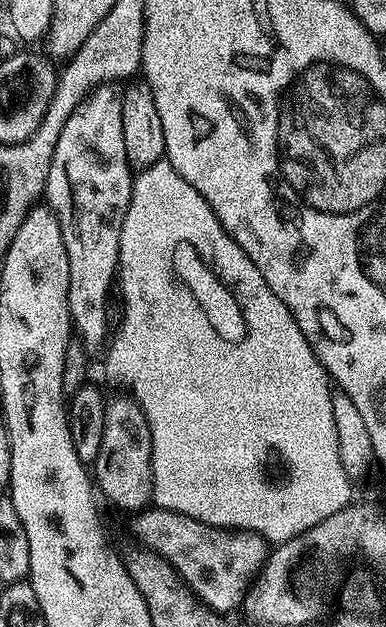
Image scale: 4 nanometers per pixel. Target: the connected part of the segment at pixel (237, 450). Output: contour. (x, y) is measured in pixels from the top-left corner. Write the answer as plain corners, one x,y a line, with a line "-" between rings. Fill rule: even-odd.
162,161
135,174
130,186
128,210
122,223
120,236
120,263
118,266
118,293
124,300
124,314
120,326
115,326
114,336
107,346
108,369
124,385
129,385
131,396
140,404
152,432
152,495
161,506
185,513
190,519
213,525
219,529
246,529
262,535
269,543
289,541
330,519
334,511
342,511
353,500
354,482
342,467
342,455
338,453
338,431
334,428
333,386
314,355
306,335
298,327
290,307
270,291
270,283
254,267
250,255
238,247
238,243
215,220
206,199
196,196
194,187
174,171
174,167

